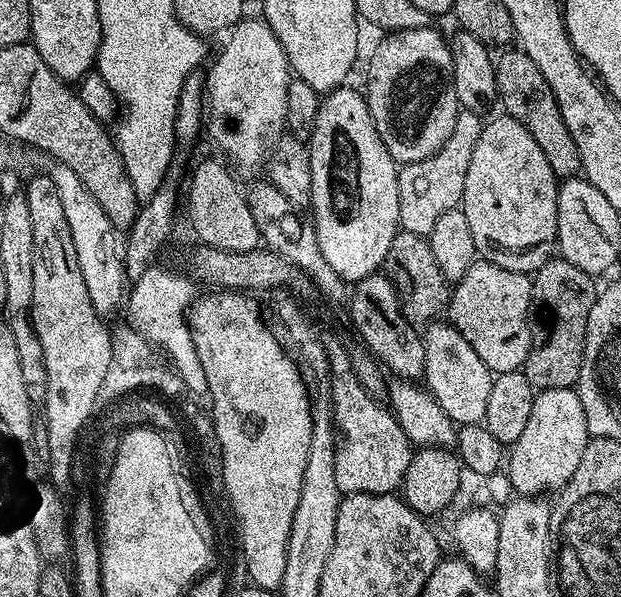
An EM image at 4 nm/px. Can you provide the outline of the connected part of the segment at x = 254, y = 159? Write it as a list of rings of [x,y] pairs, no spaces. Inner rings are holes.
[[[245,17],[241,19],[235,27],[231,28],[228,37],[228,44],[225,45],[224,52],[217,57],[212,72],[206,75],[206,115],[210,123],[212,119],[212,135],[216,138],[217,145],[222,150],[228,151],[229,157],[238,166],[252,171],[255,167],[263,168],[265,166],[265,155],[269,152],[273,141],[285,130],[288,122],[286,93],[288,83],[294,75],[288,65],[286,49],[282,49],[278,37],[263,18]]]

